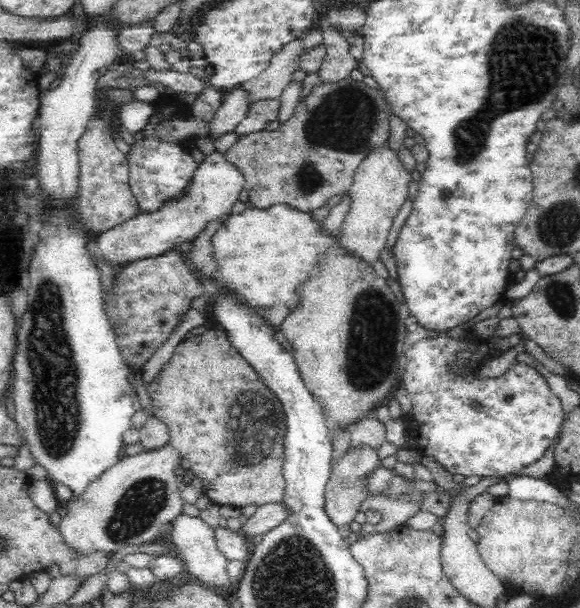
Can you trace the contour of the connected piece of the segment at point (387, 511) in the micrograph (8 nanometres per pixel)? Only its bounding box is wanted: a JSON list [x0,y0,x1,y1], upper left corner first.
[358,494,420,534]

